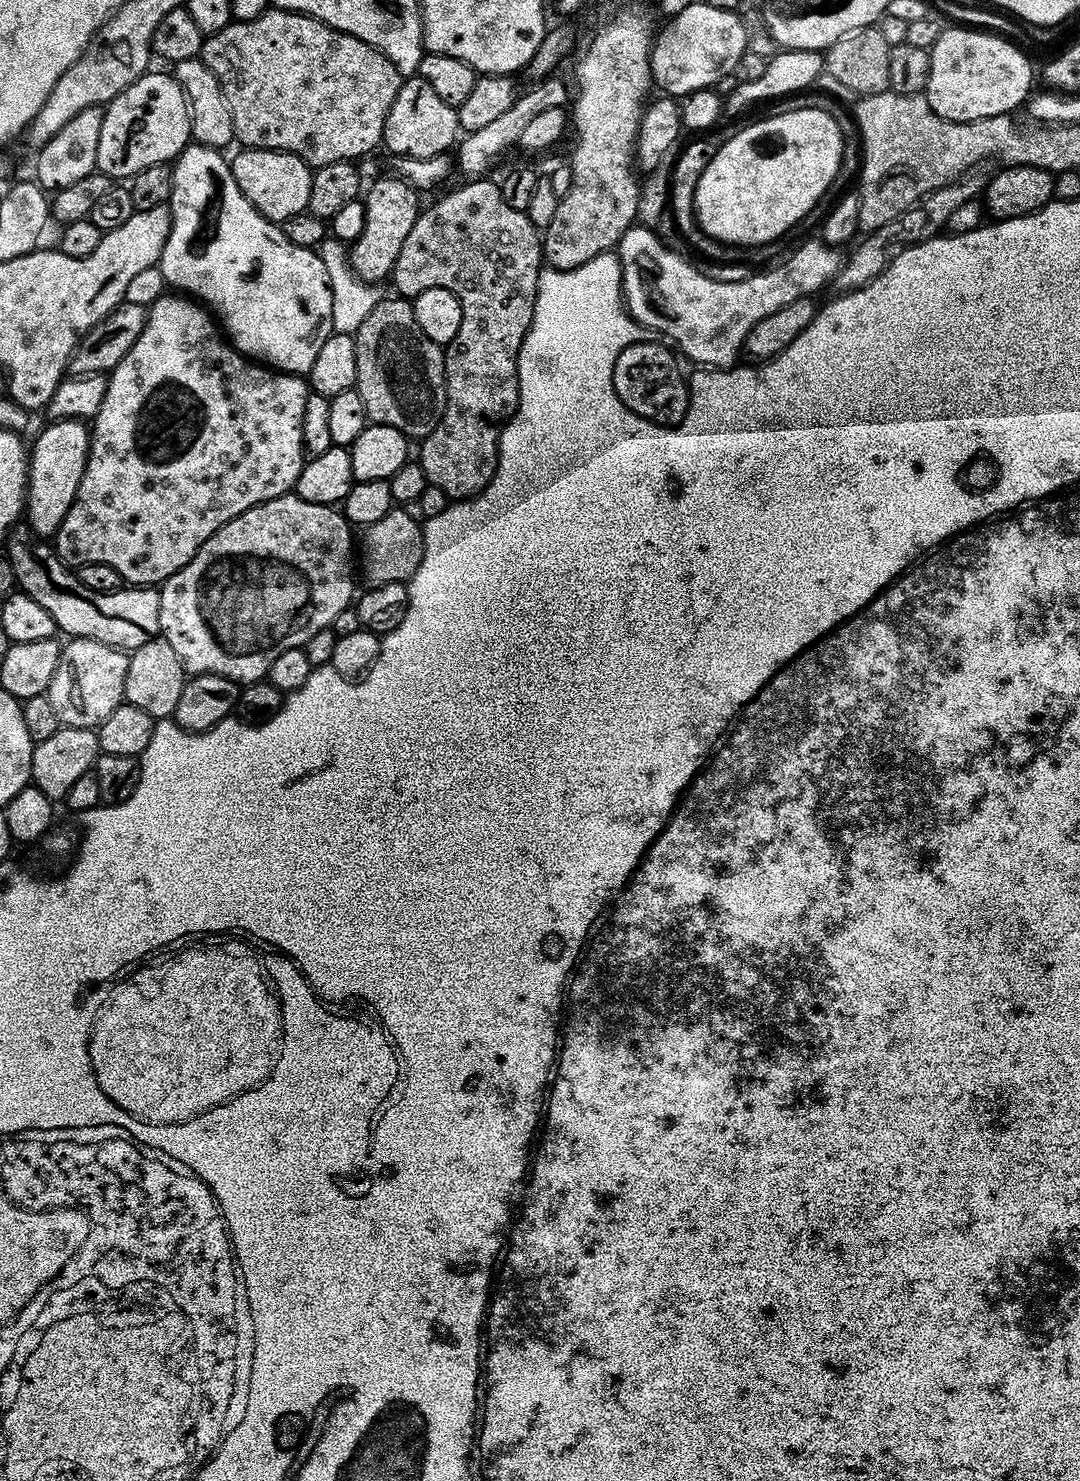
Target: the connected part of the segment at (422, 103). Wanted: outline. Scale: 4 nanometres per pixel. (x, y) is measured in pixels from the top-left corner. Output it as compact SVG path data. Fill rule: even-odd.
M419 74L415 76L407 77L401 83L400 89L398 90L398 98L394 98L394 106L390 106L390 114L386 114L386 126L384 127L384 138L382 141L383 147L386 149L389 148L389 153L392 156L409 156L410 158L430 158L431 156L442 156L445 155L449 150L457 143L458 135L456 136L456 132L459 133L461 131L460 123L458 122L458 118L456 117L456 109L449 106L446 102L442 102L442 98L438 98L438 93L432 89L430 86L430 82L426 82Z

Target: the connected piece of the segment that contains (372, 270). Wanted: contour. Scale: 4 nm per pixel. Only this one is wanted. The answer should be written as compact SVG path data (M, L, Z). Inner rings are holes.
M387 174L381 180L372 184L372 189L367 189L363 197L366 210L366 226L362 226L362 234L350 244L350 263L352 269L362 280L369 282L387 281L392 274L394 262L398 262L398 254L406 238L414 226L414 222L420 217L422 203L421 193L413 188L407 180L400 179L395 174Z

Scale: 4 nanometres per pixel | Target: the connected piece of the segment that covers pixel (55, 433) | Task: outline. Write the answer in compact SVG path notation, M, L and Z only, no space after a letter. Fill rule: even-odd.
M53 420L45 425L37 434L36 441L30 444L26 522L37 537L52 538L62 526L78 494L92 438L89 425L83 420Z

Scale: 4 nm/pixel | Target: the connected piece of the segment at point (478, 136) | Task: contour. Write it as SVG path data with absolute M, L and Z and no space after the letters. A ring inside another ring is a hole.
M553 74L535 81L536 84L529 92L521 91L517 95L515 102L510 106L510 110L504 111L502 115L494 122L490 122L487 126L482 126L482 130L474 130L467 133L459 141L458 147L455 149L455 163L458 168L465 172L465 177L480 178L485 175L484 172L492 164L495 156L500 156L508 147L519 145L522 138L522 129L530 123L537 114L542 114L545 110L554 110L555 108L564 108L570 100L570 84L560 77L560 74Z

